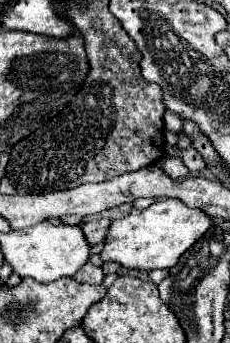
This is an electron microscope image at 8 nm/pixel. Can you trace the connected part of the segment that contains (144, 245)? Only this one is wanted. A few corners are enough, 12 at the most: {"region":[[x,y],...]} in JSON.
{"region":[[179,199],[111,221],[103,263],[171,269],[211,227]]}

